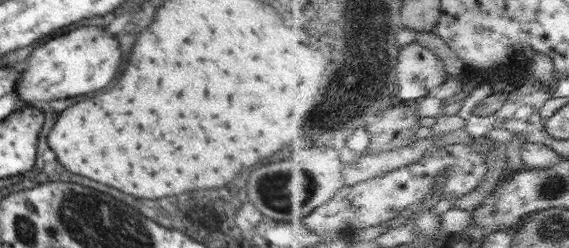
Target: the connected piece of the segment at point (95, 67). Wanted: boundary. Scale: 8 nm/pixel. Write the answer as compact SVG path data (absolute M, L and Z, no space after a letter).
M81 27L37 47L19 77L17 95L25 103L55 101L103 89L113 81L121 63L119 43L101 27Z

